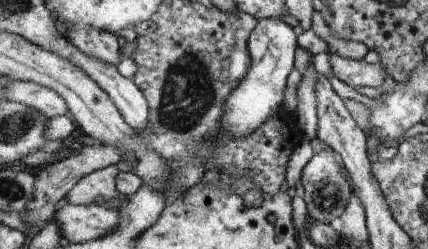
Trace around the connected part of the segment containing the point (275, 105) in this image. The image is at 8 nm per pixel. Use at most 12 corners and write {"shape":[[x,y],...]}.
{"shape":[[259,21],[252,64],[227,98],[229,139],[257,131],[283,107],[297,35]]}

